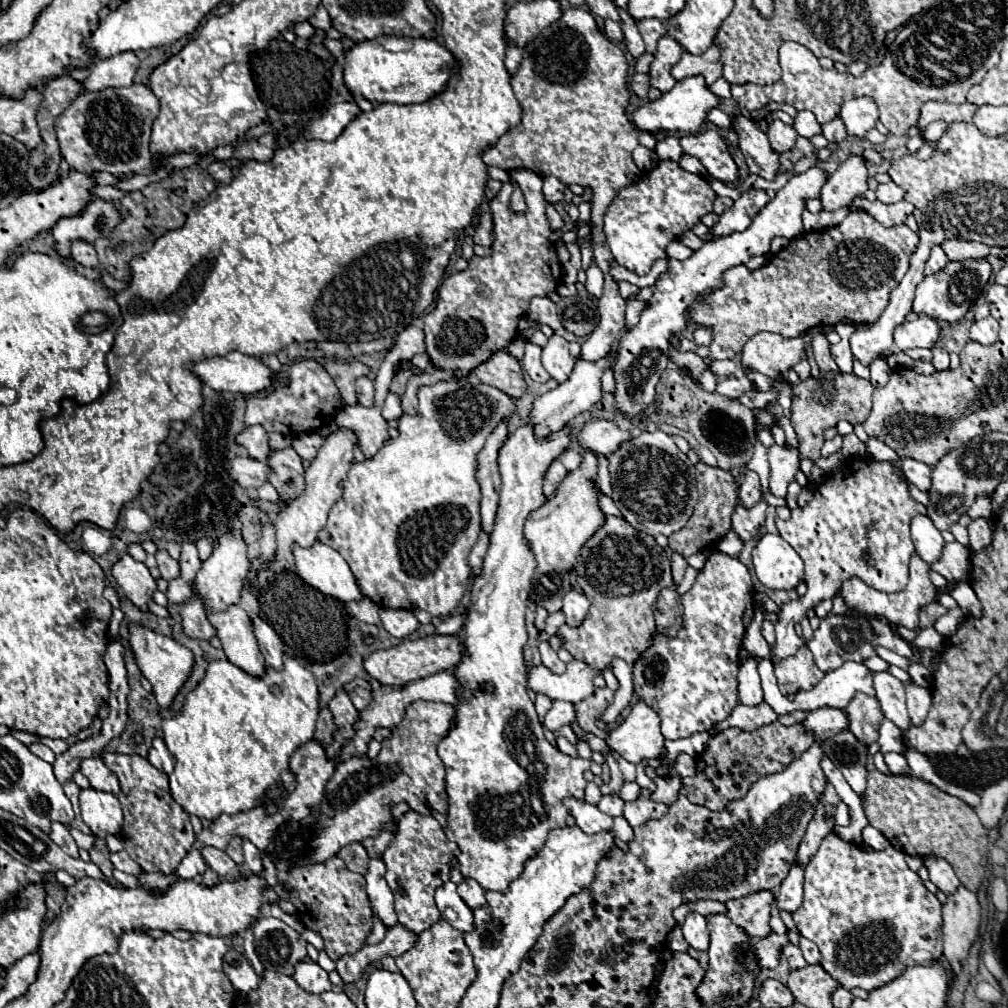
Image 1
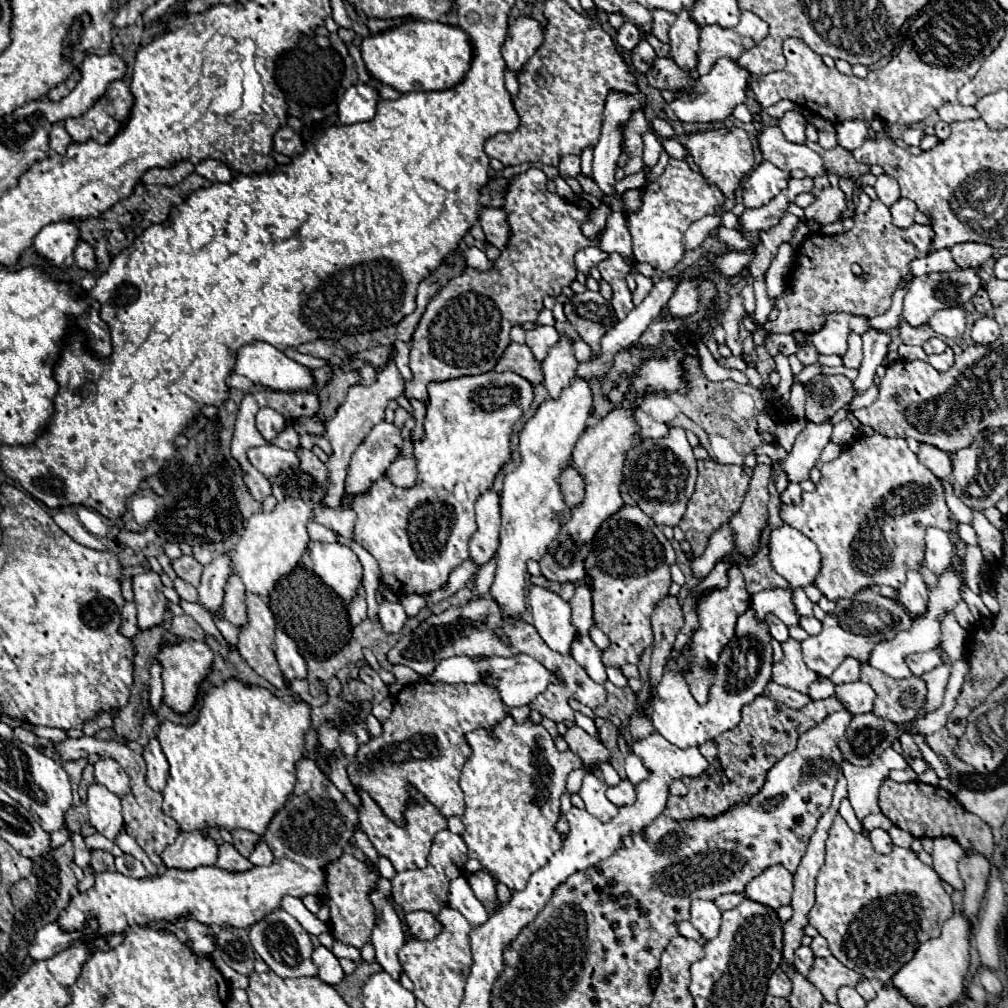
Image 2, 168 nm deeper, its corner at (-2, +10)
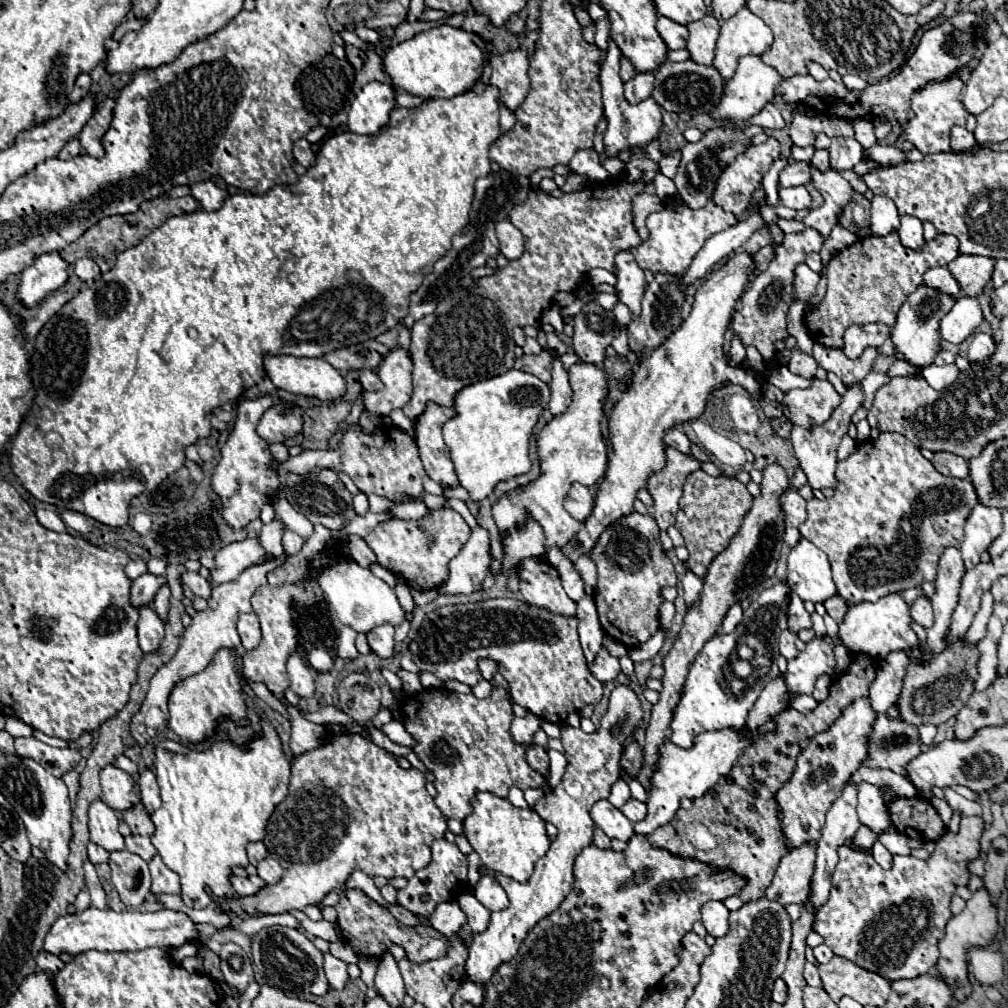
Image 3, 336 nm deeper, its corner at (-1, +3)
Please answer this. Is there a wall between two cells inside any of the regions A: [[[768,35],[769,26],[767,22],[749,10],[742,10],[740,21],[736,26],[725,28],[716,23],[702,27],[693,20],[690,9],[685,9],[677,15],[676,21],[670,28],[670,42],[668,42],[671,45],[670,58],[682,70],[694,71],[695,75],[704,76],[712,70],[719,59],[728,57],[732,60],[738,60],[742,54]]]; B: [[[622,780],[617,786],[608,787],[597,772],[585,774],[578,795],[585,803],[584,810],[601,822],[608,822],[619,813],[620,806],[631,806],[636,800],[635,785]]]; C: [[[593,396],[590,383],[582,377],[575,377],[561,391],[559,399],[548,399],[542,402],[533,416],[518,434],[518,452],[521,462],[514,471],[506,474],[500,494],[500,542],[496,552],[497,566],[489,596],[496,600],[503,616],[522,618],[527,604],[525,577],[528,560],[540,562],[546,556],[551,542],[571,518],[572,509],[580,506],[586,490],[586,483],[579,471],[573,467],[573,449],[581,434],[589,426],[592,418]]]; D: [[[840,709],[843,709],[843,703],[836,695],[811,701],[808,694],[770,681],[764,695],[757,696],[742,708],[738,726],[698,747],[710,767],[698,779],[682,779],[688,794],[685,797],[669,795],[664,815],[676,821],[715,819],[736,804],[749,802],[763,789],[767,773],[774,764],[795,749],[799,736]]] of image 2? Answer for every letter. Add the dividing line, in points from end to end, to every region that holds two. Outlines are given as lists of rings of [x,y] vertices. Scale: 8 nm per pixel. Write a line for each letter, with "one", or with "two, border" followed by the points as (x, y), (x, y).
A: two, border (702, 27), (699, 35), (699, 49), (695, 71)
B: two, border (608, 787), (605, 790), (605, 794), (618, 807)
C: two, border (572, 466), (568, 467), (559, 477), (559, 485), (564, 495), (565, 503), (571, 509)
D: two, border (765, 694), (793, 708), (802, 707), (812, 701)

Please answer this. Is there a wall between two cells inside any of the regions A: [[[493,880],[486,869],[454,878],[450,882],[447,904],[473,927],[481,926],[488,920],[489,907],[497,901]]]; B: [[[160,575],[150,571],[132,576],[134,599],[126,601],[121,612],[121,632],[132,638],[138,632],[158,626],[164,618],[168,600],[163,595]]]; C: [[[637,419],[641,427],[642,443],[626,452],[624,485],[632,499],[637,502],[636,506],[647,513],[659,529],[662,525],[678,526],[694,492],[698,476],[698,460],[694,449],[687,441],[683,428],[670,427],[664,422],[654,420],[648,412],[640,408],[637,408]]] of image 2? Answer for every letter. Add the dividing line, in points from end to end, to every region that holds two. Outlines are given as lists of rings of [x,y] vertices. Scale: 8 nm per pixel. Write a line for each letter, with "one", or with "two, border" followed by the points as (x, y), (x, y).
A: two, border (467, 874), (466, 880), (472, 892), (489, 906)
B: two, border (134, 600), (136, 626), (139, 631)
C: two, border (670, 427), (661, 437), (646, 437), (642, 439)

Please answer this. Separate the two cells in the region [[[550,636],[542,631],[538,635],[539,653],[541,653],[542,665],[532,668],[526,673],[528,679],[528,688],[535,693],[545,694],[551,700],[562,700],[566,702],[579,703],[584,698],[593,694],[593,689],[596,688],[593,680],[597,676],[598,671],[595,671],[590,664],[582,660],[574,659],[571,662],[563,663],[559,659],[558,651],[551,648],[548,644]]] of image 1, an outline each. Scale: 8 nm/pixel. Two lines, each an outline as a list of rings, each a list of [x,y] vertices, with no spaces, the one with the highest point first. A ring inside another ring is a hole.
[[[542,631],[538,635],[539,642],[539,653],[541,653],[541,663],[542,666],[545,666],[553,674],[563,674],[567,671],[566,663],[563,663],[561,659],[559,659],[558,651],[555,651],[551,648],[551,645],[548,644],[550,636]]]
[[[574,659],[566,663],[567,671],[553,674],[545,666],[536,666],[526,673],[528,688],[535,693],[545,694],[551,700],[579,703],[593,694],[593,680],[597,676],[590,664]]]

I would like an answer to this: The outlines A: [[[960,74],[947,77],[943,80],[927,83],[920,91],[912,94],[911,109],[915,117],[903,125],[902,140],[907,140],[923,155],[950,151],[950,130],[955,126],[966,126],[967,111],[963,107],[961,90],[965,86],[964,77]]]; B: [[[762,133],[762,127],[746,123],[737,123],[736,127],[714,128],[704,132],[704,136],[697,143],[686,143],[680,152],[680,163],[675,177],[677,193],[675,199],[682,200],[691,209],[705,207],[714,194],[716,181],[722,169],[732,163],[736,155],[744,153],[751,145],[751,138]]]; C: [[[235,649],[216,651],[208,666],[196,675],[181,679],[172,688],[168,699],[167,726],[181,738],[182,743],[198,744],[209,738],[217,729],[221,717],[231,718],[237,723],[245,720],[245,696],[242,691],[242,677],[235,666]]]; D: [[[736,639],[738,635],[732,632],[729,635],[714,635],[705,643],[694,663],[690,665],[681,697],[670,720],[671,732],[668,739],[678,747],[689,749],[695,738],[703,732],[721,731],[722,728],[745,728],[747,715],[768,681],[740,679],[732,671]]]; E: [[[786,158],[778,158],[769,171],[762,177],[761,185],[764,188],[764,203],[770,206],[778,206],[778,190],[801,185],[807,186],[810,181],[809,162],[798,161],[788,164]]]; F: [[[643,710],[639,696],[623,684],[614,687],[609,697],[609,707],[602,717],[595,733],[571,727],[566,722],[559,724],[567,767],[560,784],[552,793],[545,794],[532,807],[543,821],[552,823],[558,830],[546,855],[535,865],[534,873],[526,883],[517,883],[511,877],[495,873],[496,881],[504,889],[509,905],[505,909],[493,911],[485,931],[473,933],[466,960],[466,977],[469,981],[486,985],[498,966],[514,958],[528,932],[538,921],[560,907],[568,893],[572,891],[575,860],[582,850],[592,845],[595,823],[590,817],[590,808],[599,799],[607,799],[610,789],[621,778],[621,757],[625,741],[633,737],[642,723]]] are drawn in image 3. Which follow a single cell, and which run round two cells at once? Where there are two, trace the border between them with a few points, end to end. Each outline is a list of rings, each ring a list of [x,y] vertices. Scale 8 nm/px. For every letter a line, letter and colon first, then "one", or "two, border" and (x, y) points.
A: one
B: one
C: one
D: one
E: two, border (788, 164), (778, 174), (778, 189)
F: one

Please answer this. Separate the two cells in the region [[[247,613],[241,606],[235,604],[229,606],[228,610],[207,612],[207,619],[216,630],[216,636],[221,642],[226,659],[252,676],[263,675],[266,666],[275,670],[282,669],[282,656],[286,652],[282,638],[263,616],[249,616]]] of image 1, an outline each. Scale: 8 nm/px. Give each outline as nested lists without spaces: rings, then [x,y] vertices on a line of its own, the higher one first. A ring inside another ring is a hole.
[[[232,604],[228,610],[208,611],[207,619],[219,638],[226,659],[252,676],[265,673],[266,663],[258,650],[248,612]]]
[[[251,615],[250,622],[257,640],[258,650],[264,658],[266,666],[275,668],[275,670],[282,669],[282,656],[286,652],[282,638],[277,635],[263,616]]]

